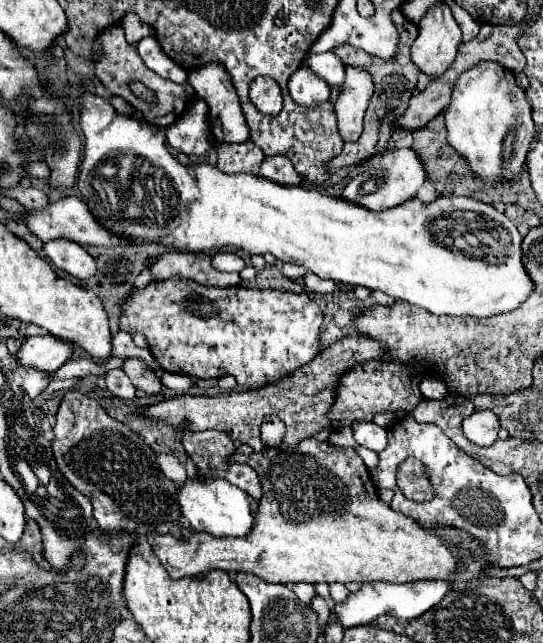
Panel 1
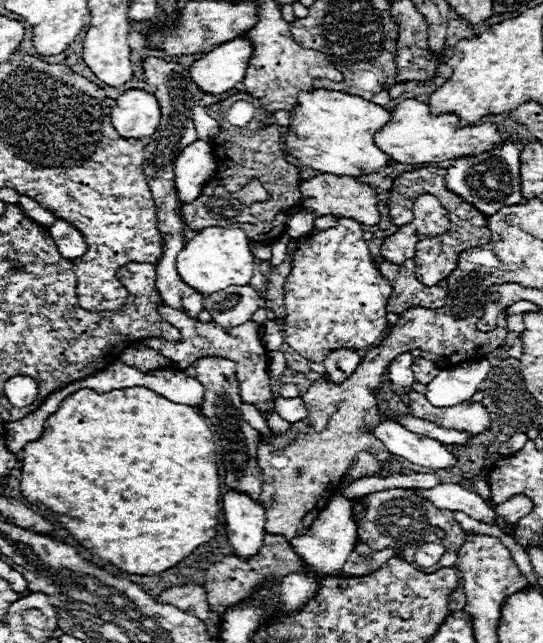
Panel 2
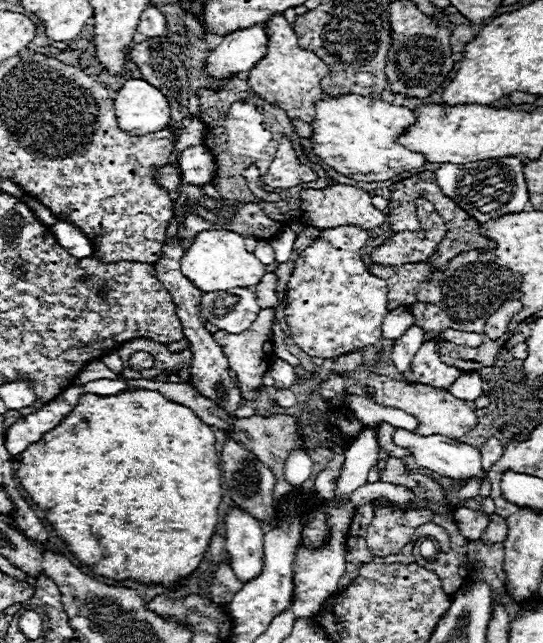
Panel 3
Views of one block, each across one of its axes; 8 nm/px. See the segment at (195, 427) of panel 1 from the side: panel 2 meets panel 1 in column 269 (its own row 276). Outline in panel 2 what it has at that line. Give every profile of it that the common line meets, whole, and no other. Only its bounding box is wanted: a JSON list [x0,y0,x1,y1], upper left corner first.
[378,262,448,314]

